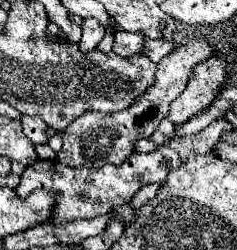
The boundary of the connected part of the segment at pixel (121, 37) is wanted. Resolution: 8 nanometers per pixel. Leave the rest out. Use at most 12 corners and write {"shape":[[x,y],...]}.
{"shape":[[115,31],[113,51],[121,57],[139,55],[141,33]]}

